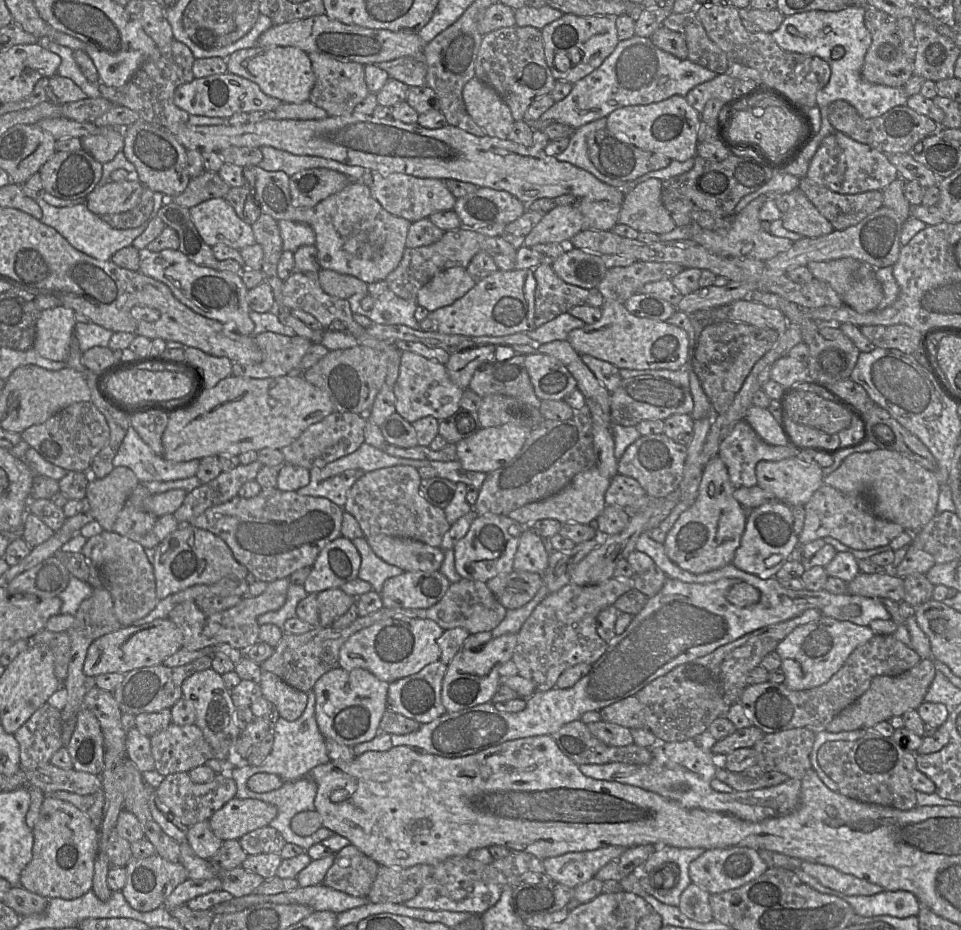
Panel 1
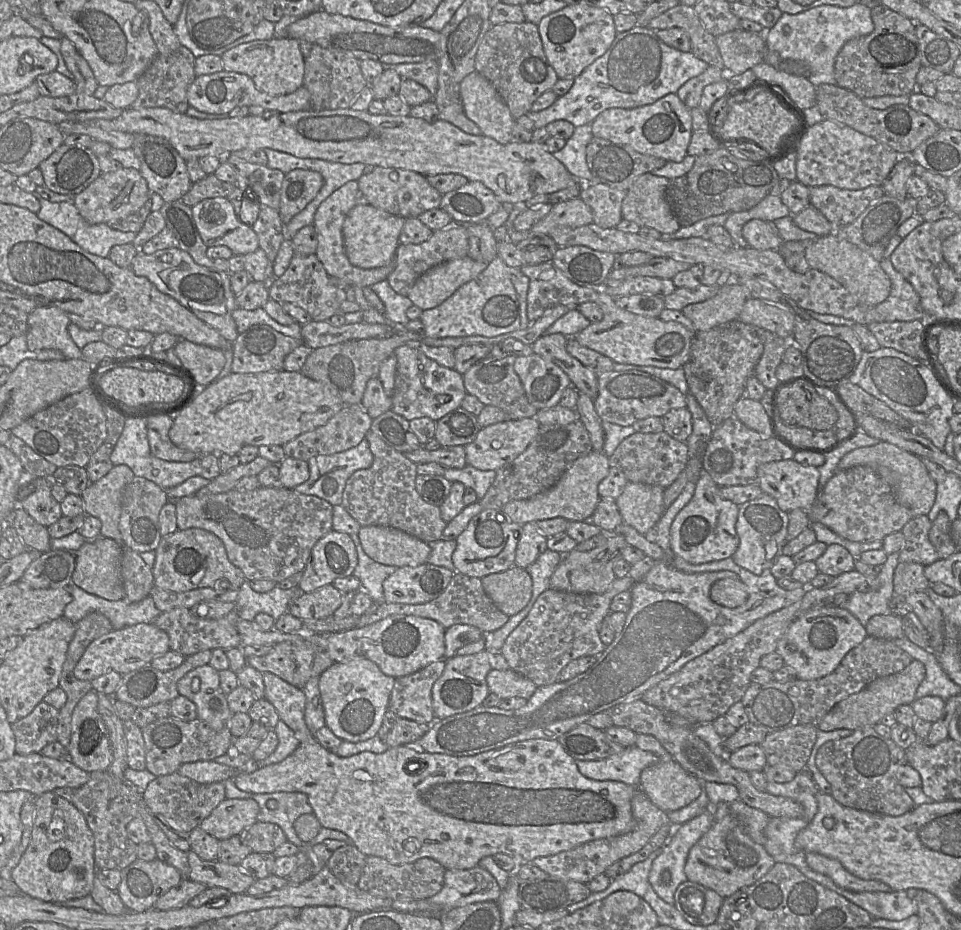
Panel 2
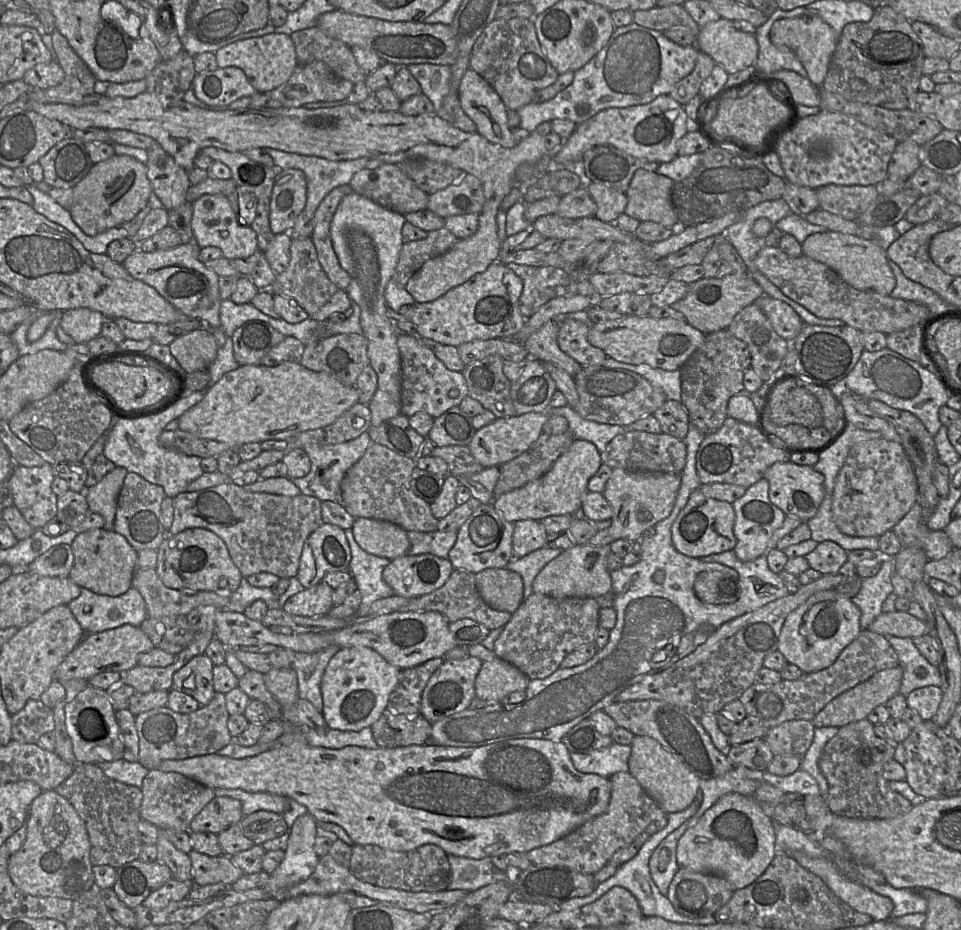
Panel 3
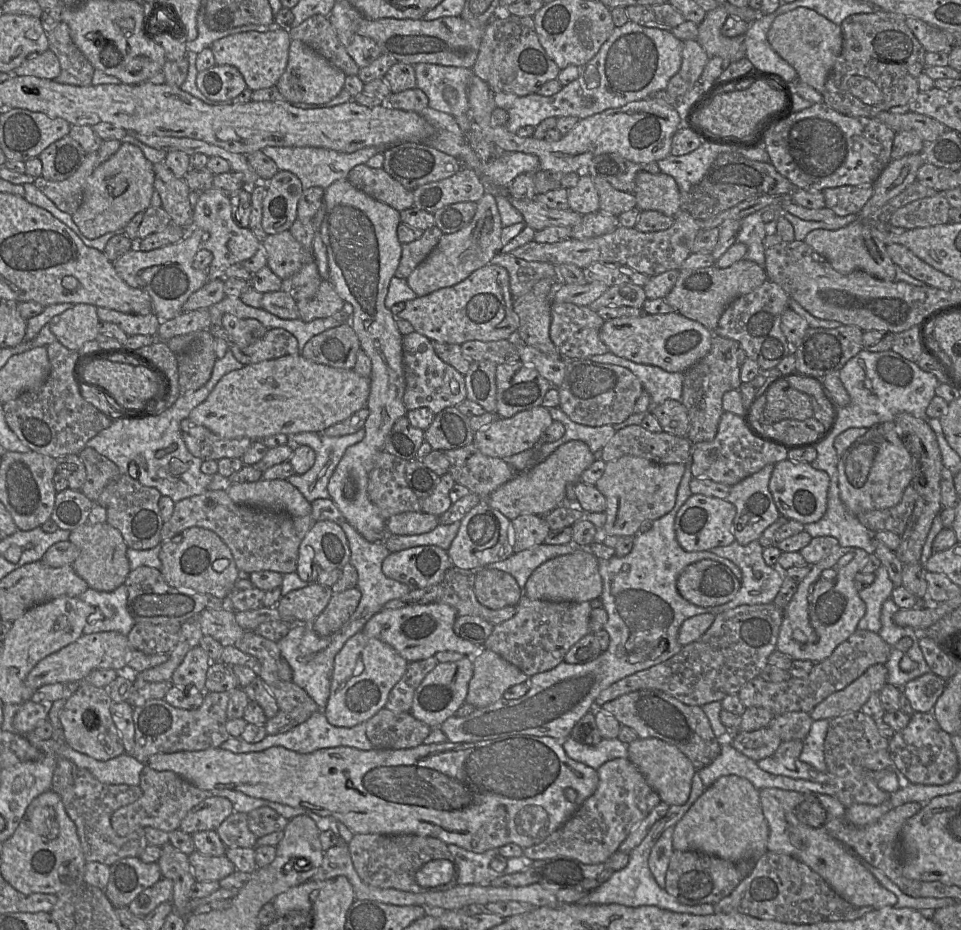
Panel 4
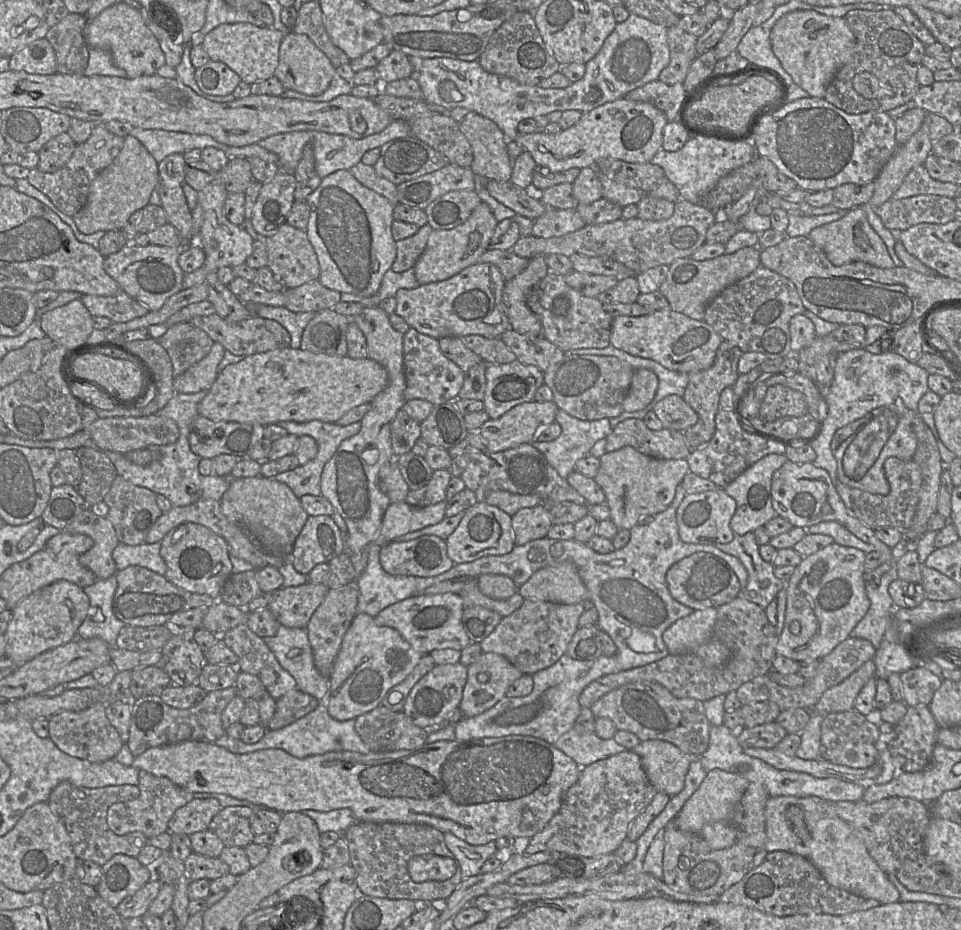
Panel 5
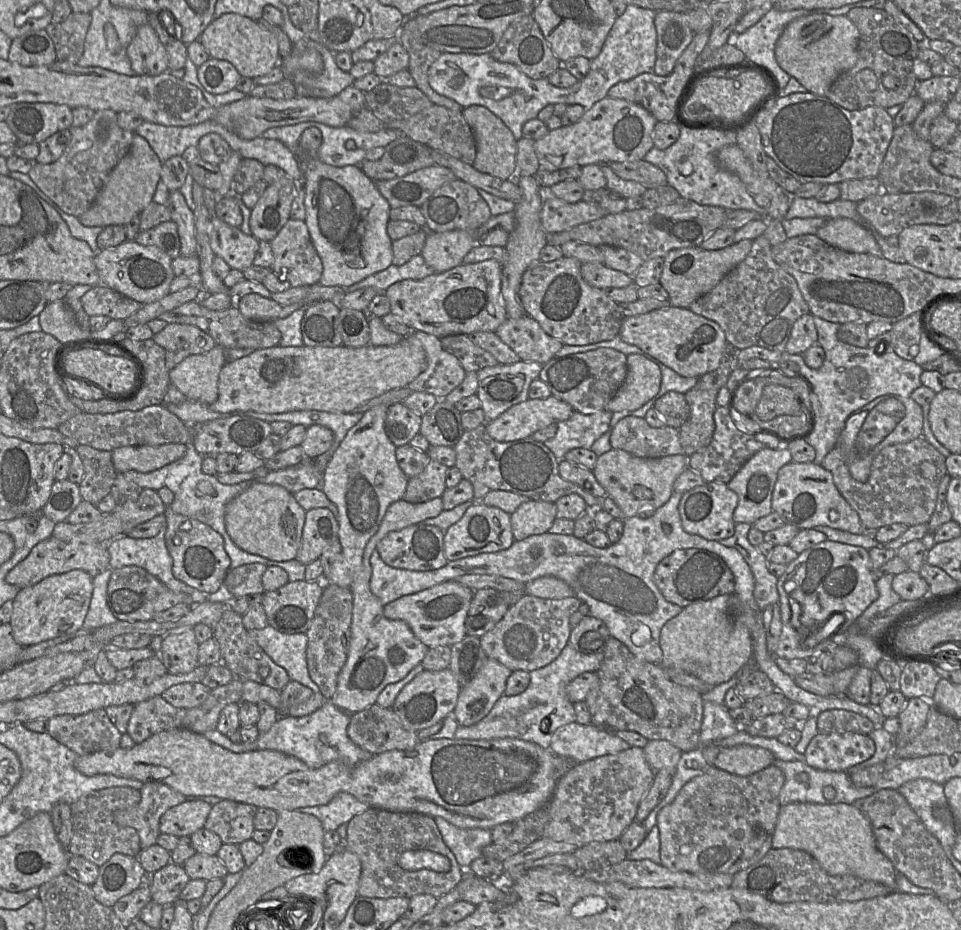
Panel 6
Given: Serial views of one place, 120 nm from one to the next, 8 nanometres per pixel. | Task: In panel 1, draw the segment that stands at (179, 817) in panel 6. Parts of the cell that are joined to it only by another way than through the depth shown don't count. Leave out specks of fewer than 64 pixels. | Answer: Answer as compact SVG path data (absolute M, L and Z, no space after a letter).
M235 797L212 815L209 824L222 841L239 840L253 830L268 826L276 816L277 808L272 804Z

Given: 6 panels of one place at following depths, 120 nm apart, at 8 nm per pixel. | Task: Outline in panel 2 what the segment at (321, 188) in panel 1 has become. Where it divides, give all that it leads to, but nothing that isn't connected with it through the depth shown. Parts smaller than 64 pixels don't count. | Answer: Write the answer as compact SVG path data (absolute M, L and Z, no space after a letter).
M295 169L285 174L278 210L284 225L306 208L323 183L322 175L312 170Z

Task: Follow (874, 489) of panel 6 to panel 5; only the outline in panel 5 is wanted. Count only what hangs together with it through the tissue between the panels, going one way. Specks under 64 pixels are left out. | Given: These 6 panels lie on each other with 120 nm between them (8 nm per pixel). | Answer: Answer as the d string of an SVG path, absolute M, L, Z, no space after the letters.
M889 457L884 462L885 477L890 485L887 495L869 493L843 484L840 480L835 482L835 488L844 502L849 513L854 515L873 530L882 527L894 527L906 531L915 516L922 485L922 475L919 465L913 460L904 461L897 457Z

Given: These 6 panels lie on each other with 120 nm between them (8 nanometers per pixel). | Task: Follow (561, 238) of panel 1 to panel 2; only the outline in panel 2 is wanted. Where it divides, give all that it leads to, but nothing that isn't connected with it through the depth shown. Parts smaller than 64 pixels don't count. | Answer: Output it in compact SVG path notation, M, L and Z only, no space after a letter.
M580 198L554 204L551 211L529 229L529 237L549 235L557 227L580 227L593 222L590 207Z

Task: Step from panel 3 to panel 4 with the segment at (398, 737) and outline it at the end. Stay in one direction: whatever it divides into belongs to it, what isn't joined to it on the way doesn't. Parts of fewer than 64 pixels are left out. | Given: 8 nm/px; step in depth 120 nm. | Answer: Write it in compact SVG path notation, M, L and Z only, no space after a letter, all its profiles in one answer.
M384 707L365 722L365 728L373 749L415 748L432 730L410 712L395 713Z

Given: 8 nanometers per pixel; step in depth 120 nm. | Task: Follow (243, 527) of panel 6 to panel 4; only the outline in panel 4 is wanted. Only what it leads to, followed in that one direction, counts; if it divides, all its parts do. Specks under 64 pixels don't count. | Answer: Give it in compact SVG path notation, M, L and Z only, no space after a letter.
M286 479L233 483L226 492L237 504L280 511L295 517L311 515L310 502Z

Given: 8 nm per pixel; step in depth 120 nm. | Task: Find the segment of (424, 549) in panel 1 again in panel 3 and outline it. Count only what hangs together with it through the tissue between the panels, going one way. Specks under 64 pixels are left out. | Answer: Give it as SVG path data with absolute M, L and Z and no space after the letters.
M355 518L352 532L364 551L389 560L406 555L410 548L407 531L389 521Z

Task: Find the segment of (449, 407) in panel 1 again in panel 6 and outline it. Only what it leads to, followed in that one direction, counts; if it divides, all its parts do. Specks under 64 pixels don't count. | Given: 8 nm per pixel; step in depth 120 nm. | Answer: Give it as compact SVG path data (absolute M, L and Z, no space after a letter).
M412 331L409 335L422 343L427 367L407 387L412 392L430 393L438 400L443 400L462 383L466 376L465 370L454 355L442 348L440 338L422 331Z

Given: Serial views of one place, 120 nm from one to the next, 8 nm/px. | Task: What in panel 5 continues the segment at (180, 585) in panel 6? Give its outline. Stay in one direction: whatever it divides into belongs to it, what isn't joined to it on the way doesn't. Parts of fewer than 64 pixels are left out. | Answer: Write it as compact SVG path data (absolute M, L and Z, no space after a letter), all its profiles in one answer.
M119 542L112 552L117 571L136 565L148 568L162 576L166 563L160 555L161 542L127 545Z

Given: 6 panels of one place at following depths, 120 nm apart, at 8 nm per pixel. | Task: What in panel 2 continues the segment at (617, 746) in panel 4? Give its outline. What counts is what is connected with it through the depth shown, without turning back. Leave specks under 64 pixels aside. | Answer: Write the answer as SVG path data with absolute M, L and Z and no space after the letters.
M636 746L625 748L619 754L600 760L576 760L579 772L587 778L598 781L619 781L637 789L640 787L641 772L657 762L656 755Z

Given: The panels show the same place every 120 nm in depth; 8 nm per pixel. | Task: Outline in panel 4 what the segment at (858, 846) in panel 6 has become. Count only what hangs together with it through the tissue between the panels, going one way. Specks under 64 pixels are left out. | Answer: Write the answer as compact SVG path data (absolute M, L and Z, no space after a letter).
M764 788L759 792L769 827L767 851L784 853L803 862L818 873L839 896L855 906L880 909L896 905L897 896L879 883L856 854L823 827L812 827L802 820L798 808L806 800L805 794L777 788Z

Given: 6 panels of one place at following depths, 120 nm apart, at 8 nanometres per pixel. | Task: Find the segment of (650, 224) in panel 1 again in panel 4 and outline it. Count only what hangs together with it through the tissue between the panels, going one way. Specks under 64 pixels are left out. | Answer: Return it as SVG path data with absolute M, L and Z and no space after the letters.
M638 172L633 194L639 211L655 210L674 218L680 210L680 190L668 174Z

